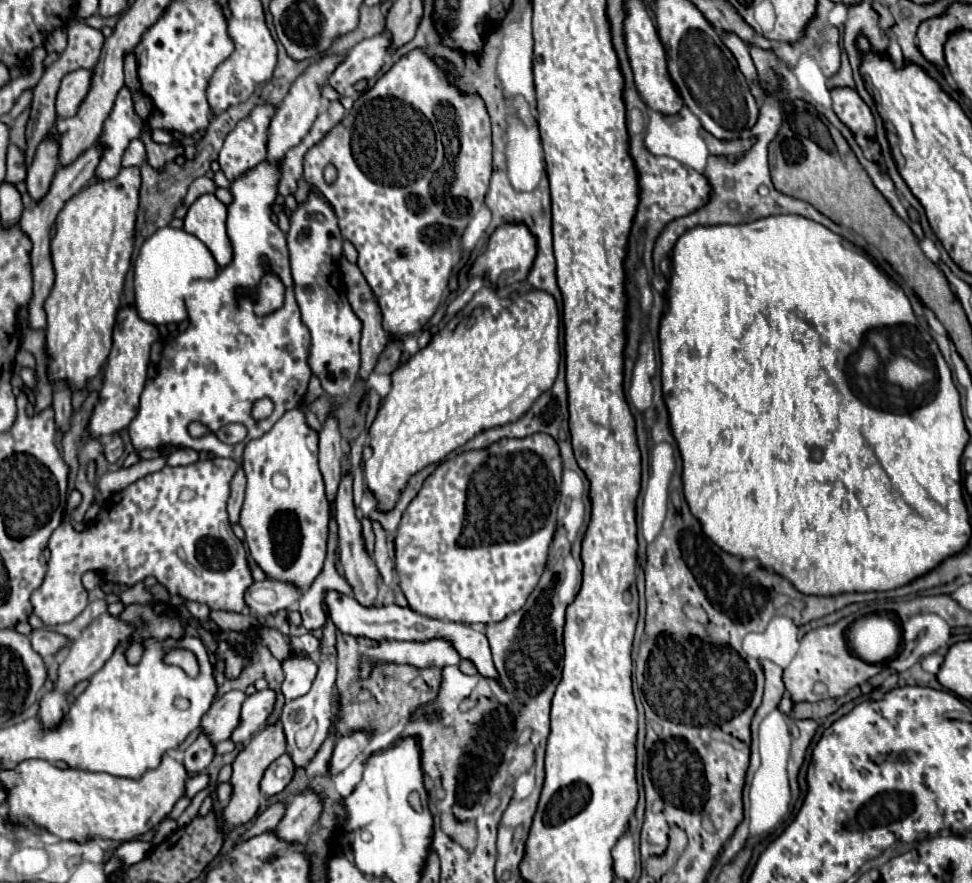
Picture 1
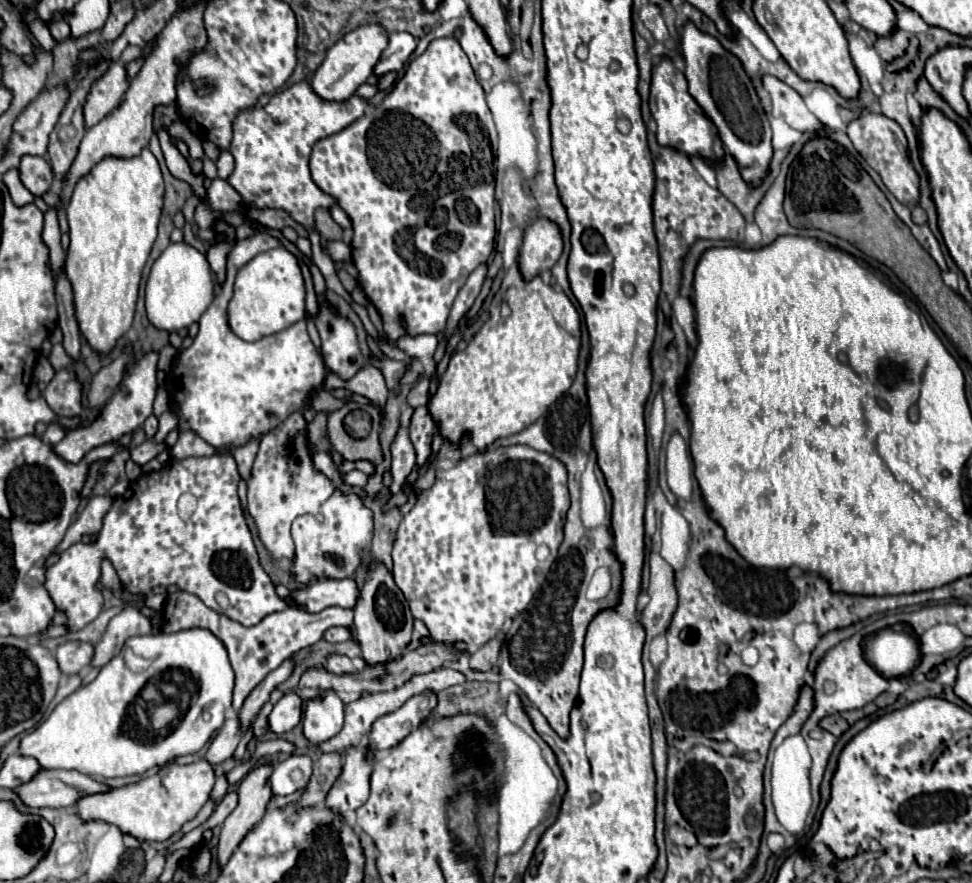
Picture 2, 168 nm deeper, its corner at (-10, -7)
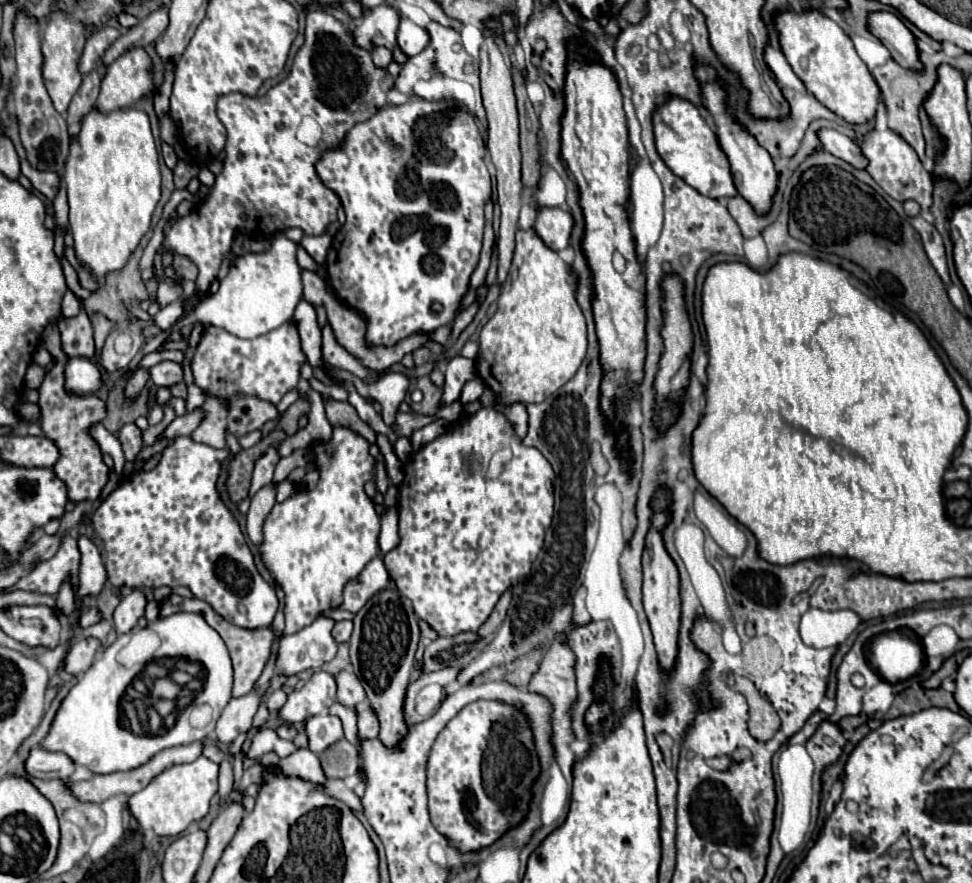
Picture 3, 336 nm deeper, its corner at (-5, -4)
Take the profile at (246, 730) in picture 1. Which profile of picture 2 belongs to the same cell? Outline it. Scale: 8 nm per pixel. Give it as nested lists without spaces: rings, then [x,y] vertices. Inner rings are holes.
[[[296,692],[284,694],[284,698],[278,704],[274,704],[274,710],[270,714],[270,730],[276,734],[284,734],[298,726],[298,722],[302,720],[304,704],[306,700],[300,698]]]

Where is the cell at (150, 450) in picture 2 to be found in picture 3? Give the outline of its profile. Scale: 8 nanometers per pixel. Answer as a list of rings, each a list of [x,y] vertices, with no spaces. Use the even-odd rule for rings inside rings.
[[[195,409],[195,411],[189,413],[189,415],[175,417],[175,419],[167,425],[167,429],[159,435],[159,439],[177,439],[179,435],[191,435],[193,429],[199,425],[201,419],[203,419],[203,415],[201,415],[199,409]]]

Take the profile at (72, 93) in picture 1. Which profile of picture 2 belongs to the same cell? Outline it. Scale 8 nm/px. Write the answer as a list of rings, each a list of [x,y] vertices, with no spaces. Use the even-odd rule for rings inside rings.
[[[120,60],[112,62],[108,72],[94,82],[88,94],[88,100],[84,104],[86,128],[92,128],[104,116],[108,116],[114,108],[118,108],[128,86],[130,86],[130,78],[128,78],[126,66]]]

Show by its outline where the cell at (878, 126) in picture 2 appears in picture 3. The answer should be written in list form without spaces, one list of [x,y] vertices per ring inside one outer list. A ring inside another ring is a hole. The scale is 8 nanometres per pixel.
[[[885,129],[885,131],[869,131],[865,135],[859,135],[855,137],[855,143],[859,145],[863,157],[867,159],[867,173],[881,185],[881,189],[893,197],[895,201],[899,203],[905,203],[909,199],[917,201],[923,209],[923,213],[929,211],[931,207],[931,191],[933,191],[933,185],[931,185],[931,177],[929,173],[923,169],[915,149],[897,133],[893,133],[893,129]]]

